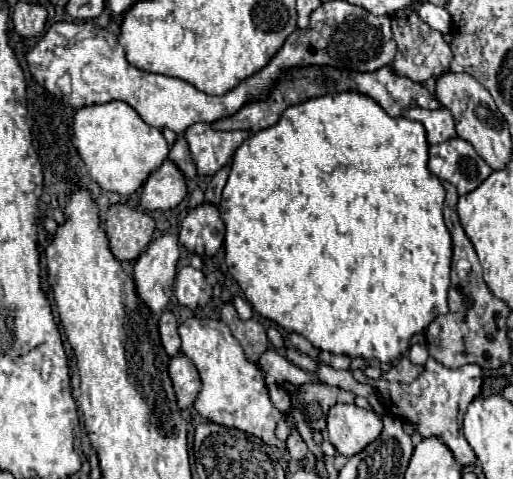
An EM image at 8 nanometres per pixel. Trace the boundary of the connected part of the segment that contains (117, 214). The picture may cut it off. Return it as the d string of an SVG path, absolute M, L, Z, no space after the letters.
M116 203L106 211L104 229L112 255L118 261L134 261L152 241L156 223L146 213L138 213L124 203Z

